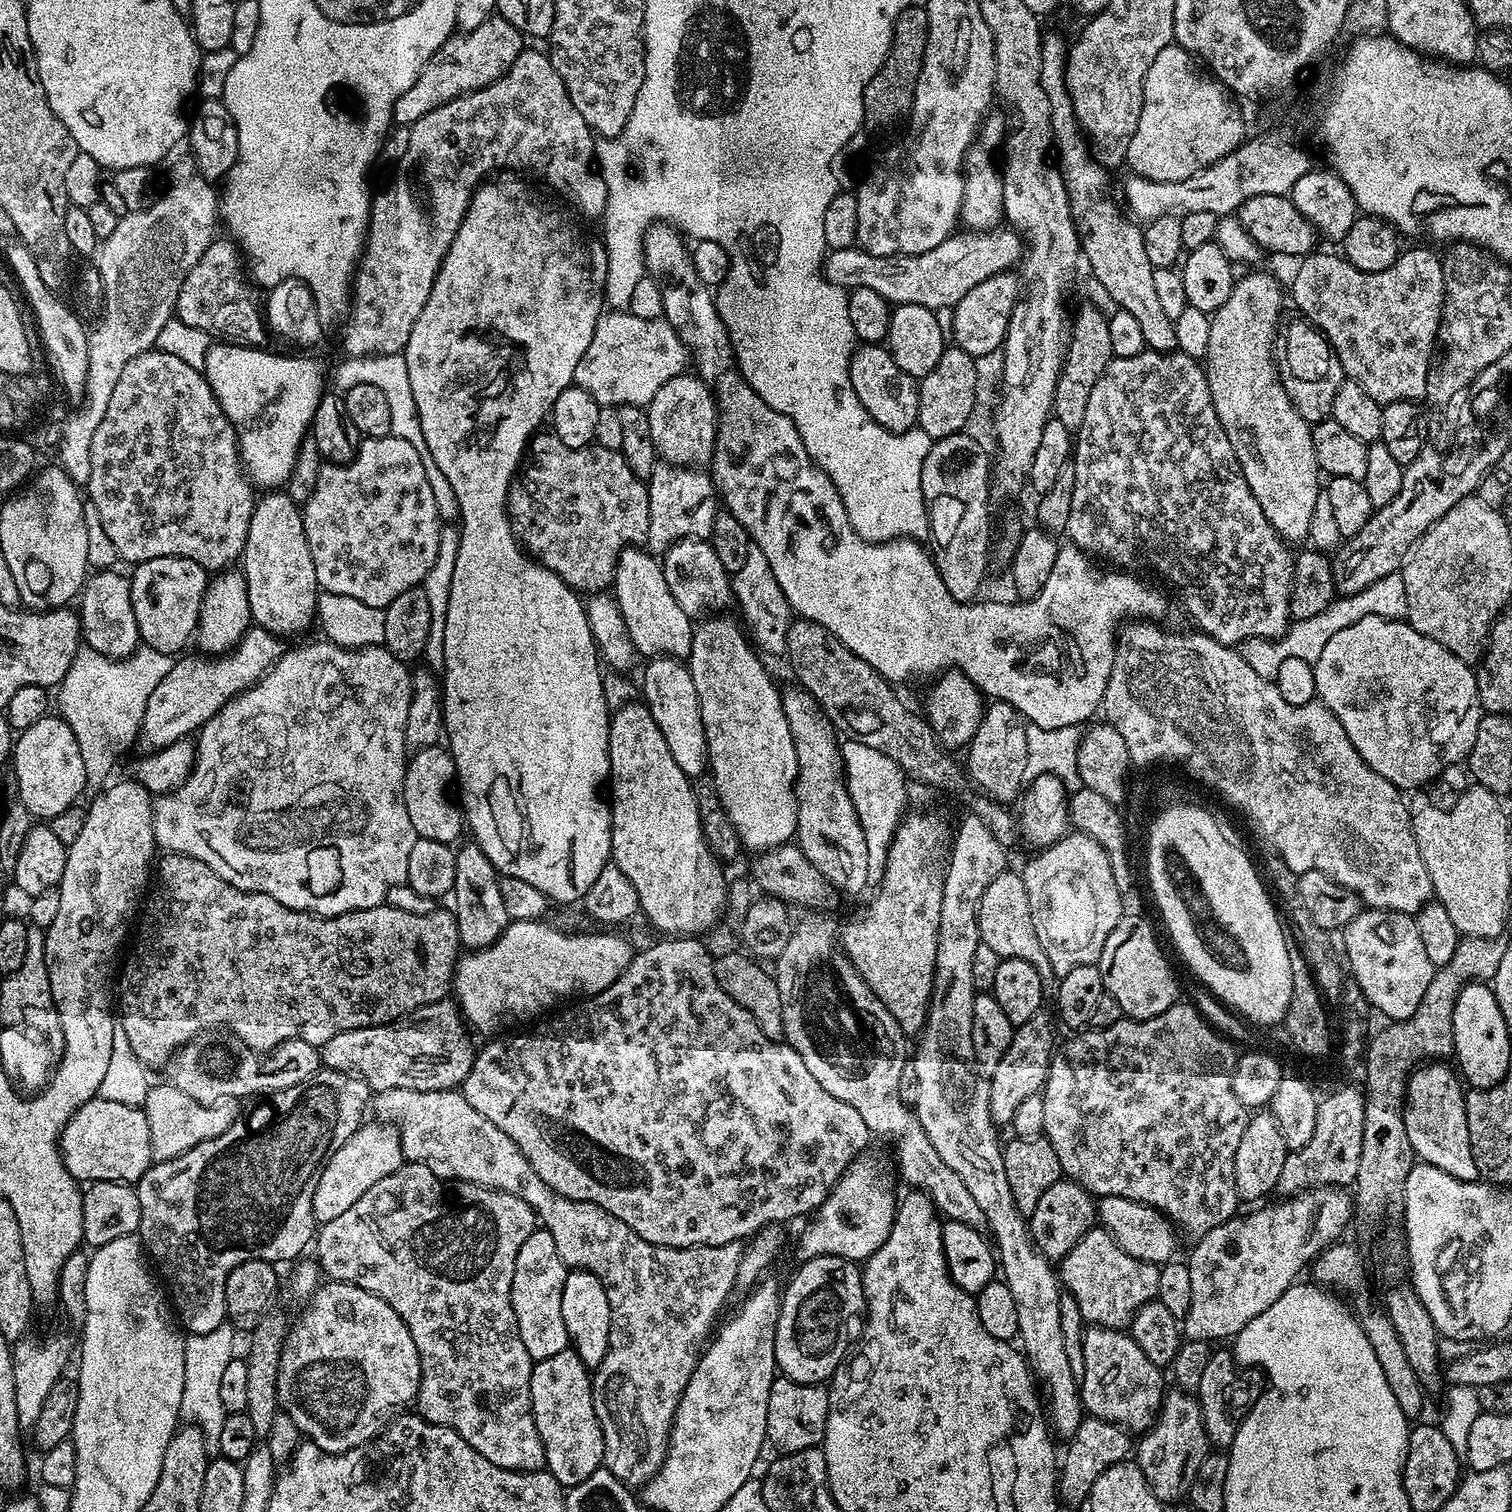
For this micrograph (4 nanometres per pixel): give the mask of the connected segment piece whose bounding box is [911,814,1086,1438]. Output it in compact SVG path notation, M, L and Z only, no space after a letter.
M968 814L960 825L955 825L944 869L932 1001L924 1031L918 1037L920 1045L917 1048L915 1045L911 1061L919 1081L914 1111L918 1122L922 1122L922 1130L926 1130L926 1138L930 1138L930 1146L938 1150L938 1158L966 1182L966 1190L974 1194L974 1202L978 1202L978 1208L986 1214L999 1271L1004 1284L1010 1286L1010 1294L1014 1294L1018 1309L1019 1347L1033 1377L1048 1387L1046 1414L1055 1435L1071 1438L1085 1420L1086 1413L1080 1400L1080 1385L1070 1371L1062 1339L1058 1311L1062 1285L1053 1261L1040 1253L1032 1240L1027 1219L1018 1206L1014 1206L1014 1194L1010 1194L1010 1182L1006 1178L1002 1140L996 1137L998 1125L990 1118L989 1077L981 1072L974 1058L974 1038L970 1038L974 998L978 994L972 969L974 954L982 942L978 926L980 899L986 894L986 886L1009 867L1007 854L1002 842L994 838L981 819Z

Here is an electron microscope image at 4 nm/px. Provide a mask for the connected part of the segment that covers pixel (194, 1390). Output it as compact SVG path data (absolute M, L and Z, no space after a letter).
M224 1323L218 1330L210 1330L210 1334L189 1335L184 1342L186 1354L186 1378L182 1386L181 1417L202 1430L204 1445L209 1450L218 1449L218 1434L222 1434L222 1422L228 1411L222 1406L221 1379L226 1366L234 1359L232 1347L235 1346L234 1329L231 1324Z

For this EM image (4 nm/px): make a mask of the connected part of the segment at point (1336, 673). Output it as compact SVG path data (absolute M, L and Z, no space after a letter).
M1381 616L1358 618L1354 626L1338 630L1322 654L1312 664L1316 696L1321 704L1342 722L1346 738L1354 742L1354 750L1362 754L1370 770L1378 770L1386 782L1401 790L1420 790L1443 768L1465 759L1474 746L1474 734L1482 715L1476 672L1459 660L1446 646L1418 634L1404 620L1387 620Z

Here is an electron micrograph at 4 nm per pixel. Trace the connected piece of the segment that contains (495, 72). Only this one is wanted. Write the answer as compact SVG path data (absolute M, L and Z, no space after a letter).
M493 14L489 20L482 22L482 26L474 30L457 31L430 57L426 66L422 66L414 84L394 102L393 125L414 125L418 122L418 118L430 114L430 110L438 110L438 106L466 92L490 86L490 82L494 82L510 70L512 63L520 57L521 52L525 51L524 43L526 40L522 33L499 14Z

